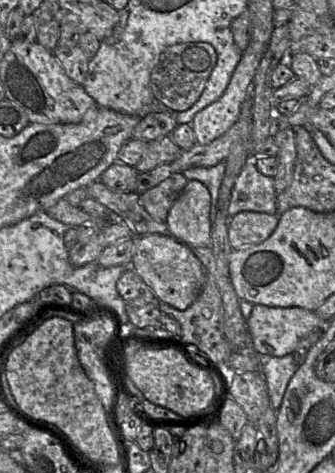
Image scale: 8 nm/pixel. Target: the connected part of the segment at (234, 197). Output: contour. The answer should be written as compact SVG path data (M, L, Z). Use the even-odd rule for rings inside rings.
M249 161L238 175L230 198L230 217L243 212L254 211L276 215L277 193L274 179L260 173L254 161Z

